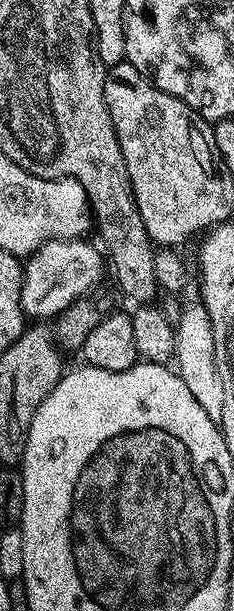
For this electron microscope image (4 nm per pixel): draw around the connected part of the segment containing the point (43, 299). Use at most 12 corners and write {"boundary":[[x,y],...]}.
{"boundary":[[85,239],[49,241],[23,265],[26,318],[56,318],[98,288]]}

